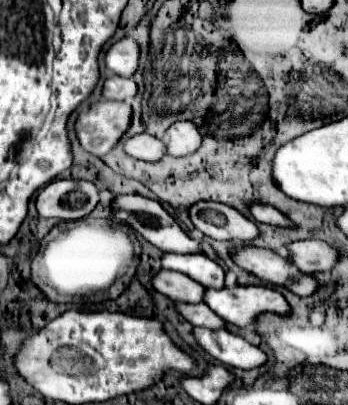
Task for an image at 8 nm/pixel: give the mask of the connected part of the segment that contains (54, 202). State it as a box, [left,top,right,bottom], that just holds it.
[36,179,98,219]

